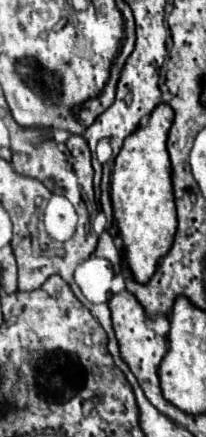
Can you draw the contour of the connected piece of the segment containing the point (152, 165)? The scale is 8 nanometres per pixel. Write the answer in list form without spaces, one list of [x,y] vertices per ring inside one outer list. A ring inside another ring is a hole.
[[[160,103],[148,117],[146,125],[140,125],[124,141],[112,171],[112,209],[118,223],[126,261],[138,283],[146,283],[156,271],[158,261],[170,251],[176,235],[176,205],[172,199],[172,165],[168,159],[166,139],[172,127],[174,111],[168,103]]]

